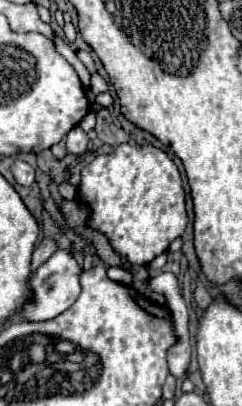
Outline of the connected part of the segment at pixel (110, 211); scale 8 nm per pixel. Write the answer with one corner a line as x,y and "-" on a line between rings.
120,144
110,154
96,156
94,162
82,168
80,186
76,198
90,208
88,226
102,232
112,244
114,252
124,256
130,264
150,264
158,254
166,252
170,242
182,236
186,228
186,206
182,178
172,158
154,146
130,146

